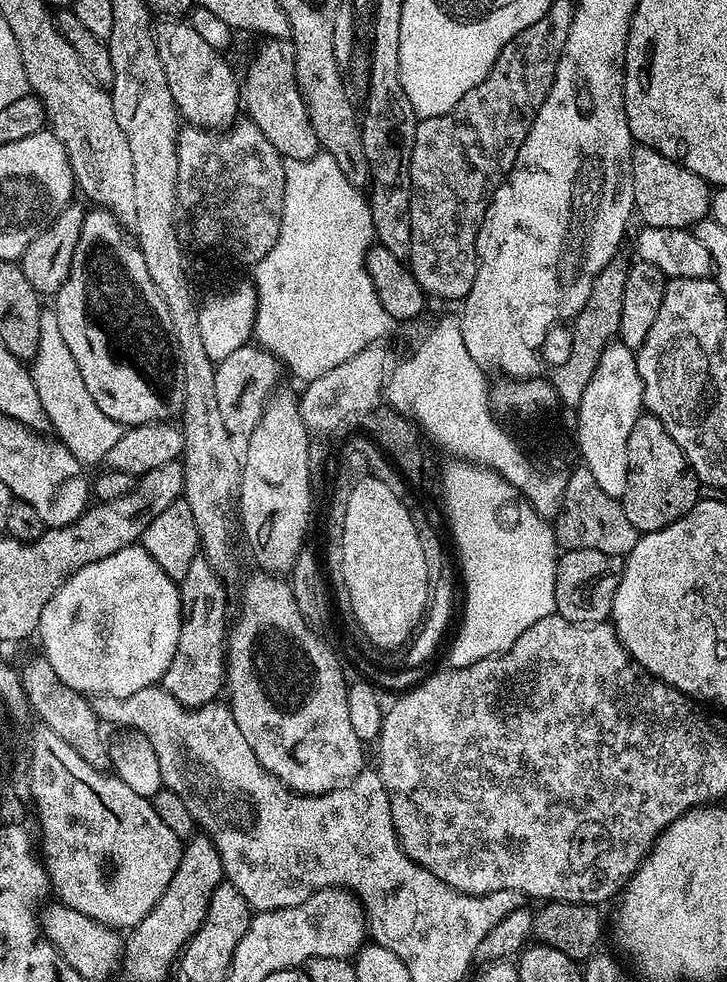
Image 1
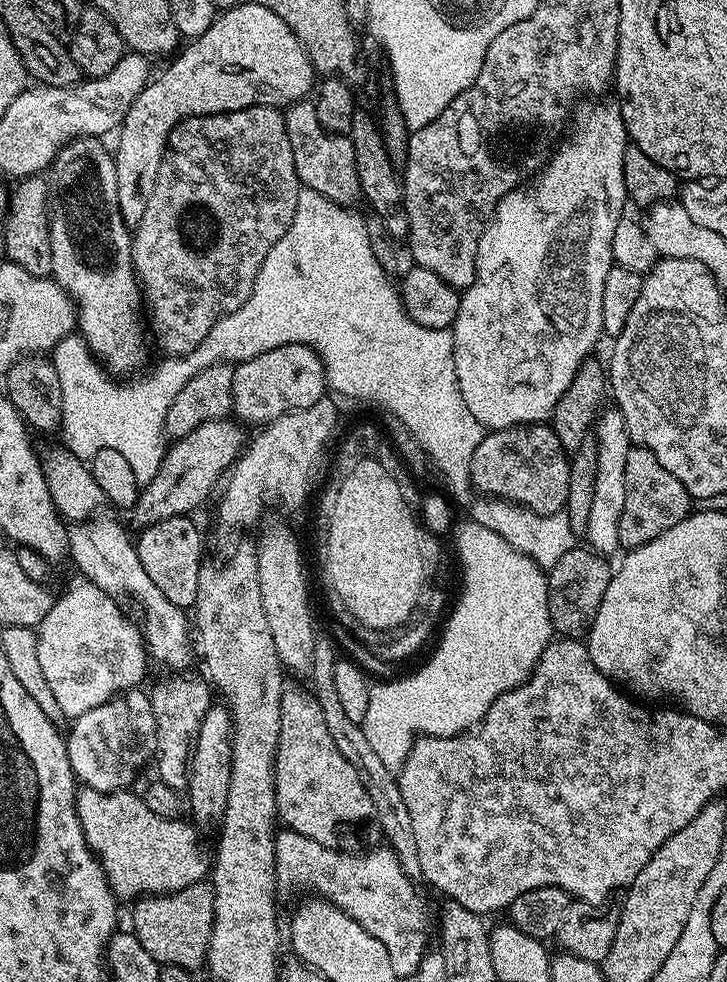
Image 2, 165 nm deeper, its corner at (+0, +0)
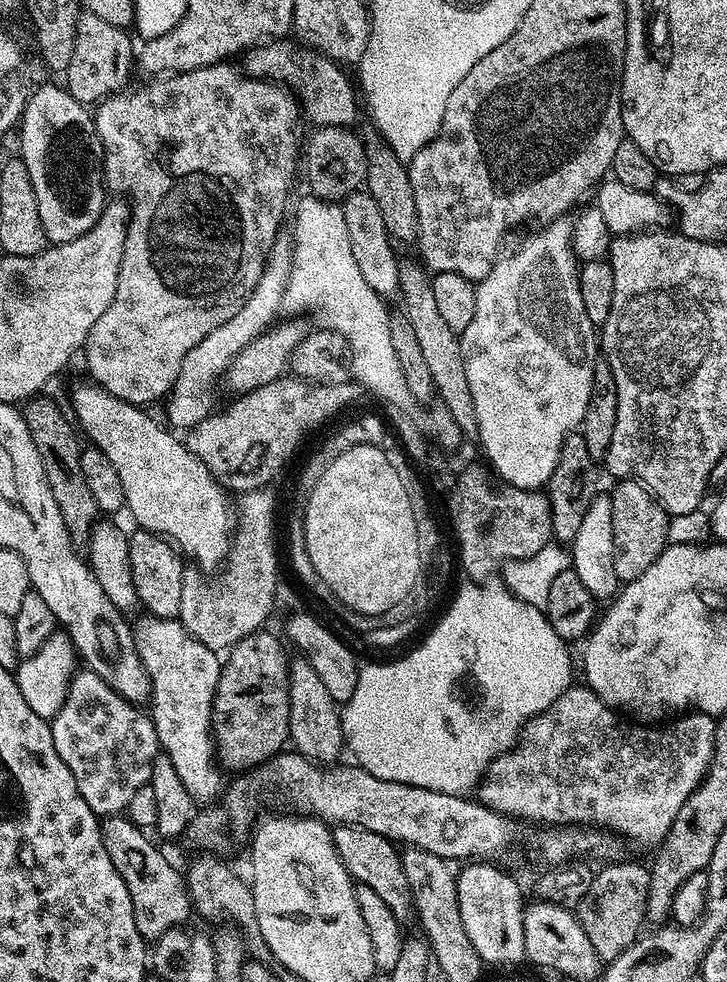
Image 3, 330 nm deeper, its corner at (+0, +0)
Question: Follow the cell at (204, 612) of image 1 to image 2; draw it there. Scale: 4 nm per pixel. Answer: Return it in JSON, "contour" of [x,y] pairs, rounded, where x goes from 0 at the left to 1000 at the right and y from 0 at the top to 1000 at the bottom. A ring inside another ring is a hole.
{"contour":[[[239,686],[221,695],[215,702],[208,702],[209,722],[212,723],[212,739],[215,740],[215,765],[212,779],[217,792],[231,800],[243,804],[257,803],[259,789],[264,780],[264,766],[274,749],[274,740],[283,730],[285,723],[294,717],[293,706],[285,691],[274,692],[259,686]]]}

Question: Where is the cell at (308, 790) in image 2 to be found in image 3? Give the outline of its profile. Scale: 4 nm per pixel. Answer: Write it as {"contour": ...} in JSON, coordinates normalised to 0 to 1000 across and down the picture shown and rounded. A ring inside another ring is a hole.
{"contour":[[[470,839],[457,843],[457,852],[465,866],[465,874],[476,882],[491,901],[514,906],[531,923],[536,923],[536,931],[547,935],[553,943],[569,937],[572,924],[568,921],[565,900],[560,897],[558,887],[554,885],[552,865],[541,856],[532,855],[525,849],[514,849],[490,839]]]}

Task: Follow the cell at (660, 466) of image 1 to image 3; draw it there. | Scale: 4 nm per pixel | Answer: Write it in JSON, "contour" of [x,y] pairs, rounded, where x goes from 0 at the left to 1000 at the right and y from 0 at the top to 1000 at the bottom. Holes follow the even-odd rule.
{"contour":[[[856,489],[839,501],[845,519],[845,585],[854,593],[862,593],[889,585],[894,576],[919,557],[920,523],[897,505],[886,493],[875,489]]]}

